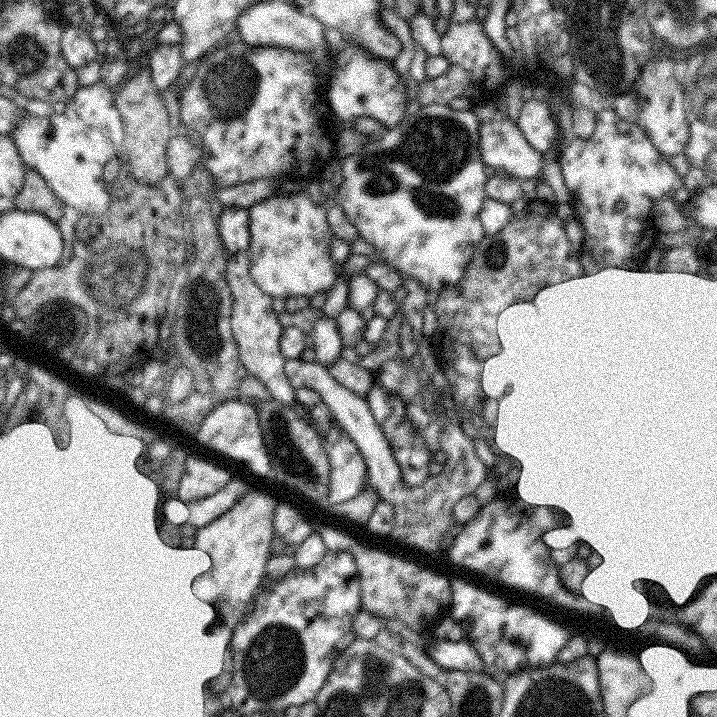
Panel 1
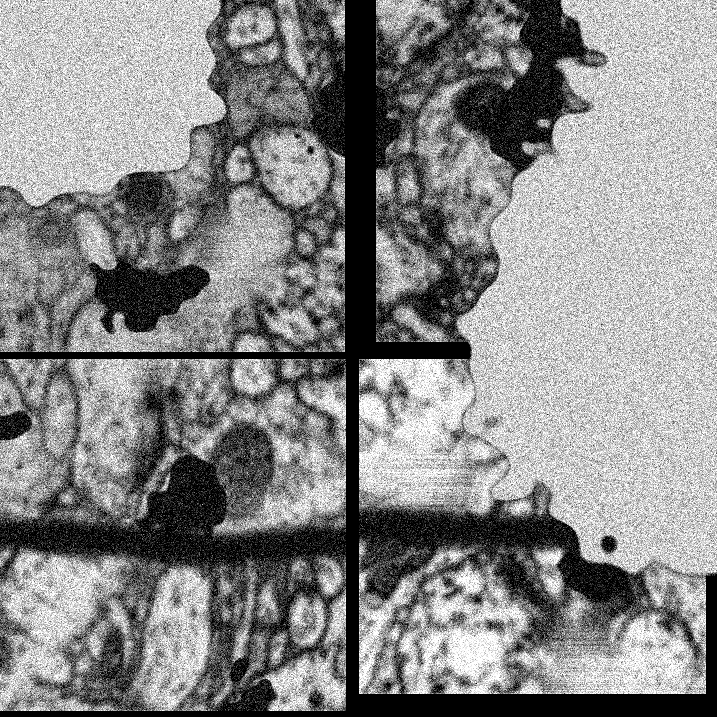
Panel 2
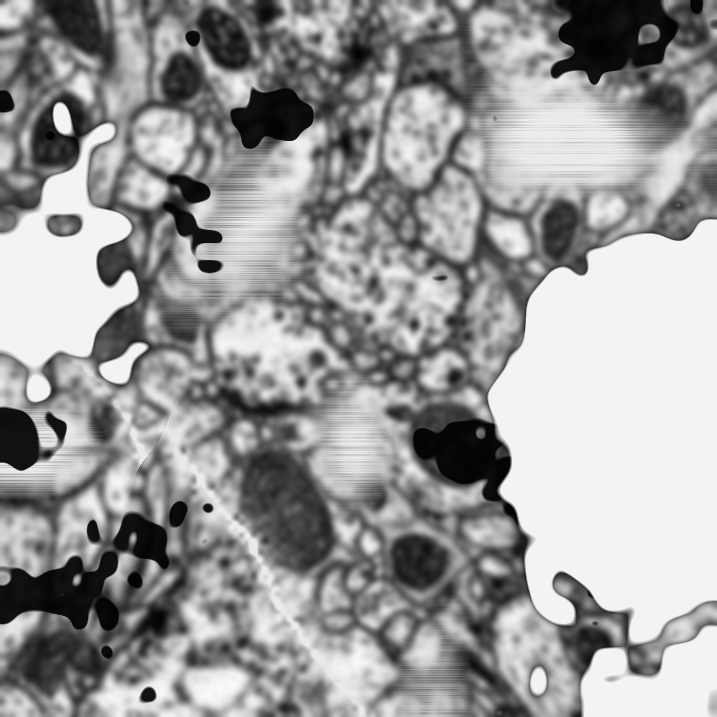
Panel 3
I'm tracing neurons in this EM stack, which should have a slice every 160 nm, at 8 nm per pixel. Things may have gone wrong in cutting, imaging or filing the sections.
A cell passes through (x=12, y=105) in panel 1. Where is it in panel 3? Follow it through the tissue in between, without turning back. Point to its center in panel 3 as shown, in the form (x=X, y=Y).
(x=540, y=74)

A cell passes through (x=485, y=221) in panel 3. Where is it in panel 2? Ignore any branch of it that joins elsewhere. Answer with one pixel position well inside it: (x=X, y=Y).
(x=181, y=224)

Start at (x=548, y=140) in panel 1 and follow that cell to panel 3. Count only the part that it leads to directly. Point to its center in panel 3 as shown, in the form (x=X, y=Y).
(x=176, y=77)

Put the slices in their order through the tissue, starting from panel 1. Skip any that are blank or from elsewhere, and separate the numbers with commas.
1, 2, 3

